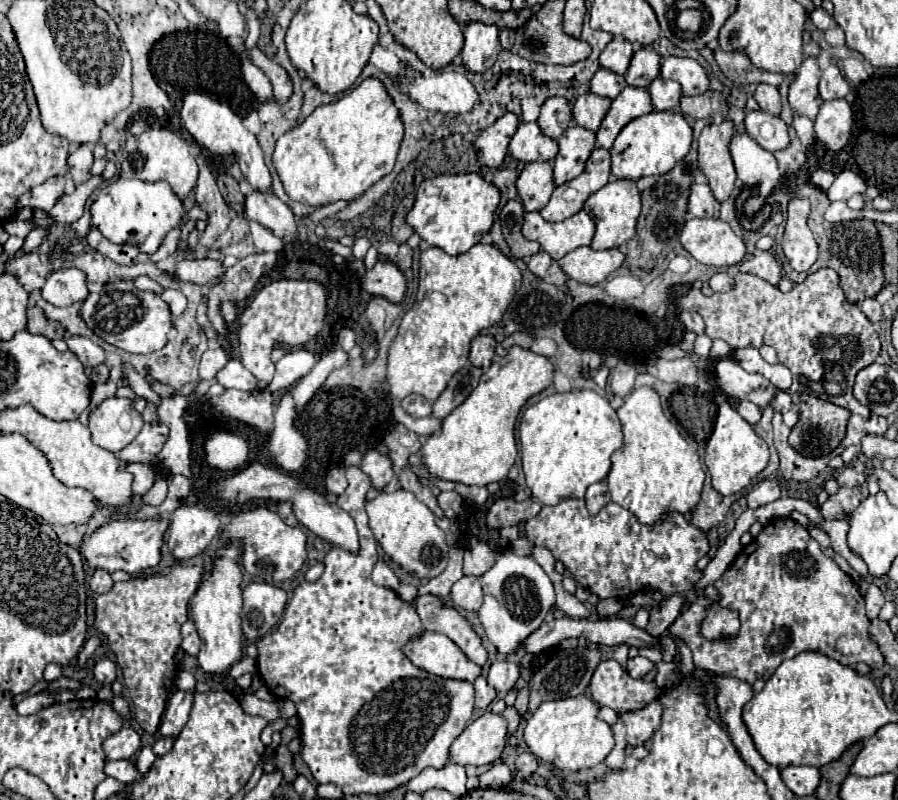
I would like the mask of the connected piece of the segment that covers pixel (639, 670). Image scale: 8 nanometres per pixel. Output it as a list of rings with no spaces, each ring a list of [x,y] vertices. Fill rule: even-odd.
[[[635,656],[635,658],[631,658],[631,660],[627,662],[627,672],[629,672],[631,678],[643,678],[653,666],[655,666],[655,664],[649,662],[647,658],[643,658],[643,656]]]

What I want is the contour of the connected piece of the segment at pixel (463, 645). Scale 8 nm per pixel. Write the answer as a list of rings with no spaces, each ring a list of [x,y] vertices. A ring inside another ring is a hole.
[[[431,594],[419,596],[417,614],[425,626],[425,630],[437,630],[451,638],[461,652],[475,662],[477,666],[485,666],[487,650],[481,644],[481,638],[473,630],[467,616],[463,616],[455,608],[443,608],[443,600]]]

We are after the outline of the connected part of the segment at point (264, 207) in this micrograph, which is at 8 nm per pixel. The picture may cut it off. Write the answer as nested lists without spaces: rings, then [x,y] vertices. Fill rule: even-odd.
[[[253,190],[251,194],[247,194],[245,196],[245,216],[269,228],[279,238],[297,234],[297,222],[295,222],[293,212],[271,190],[269,192]]]

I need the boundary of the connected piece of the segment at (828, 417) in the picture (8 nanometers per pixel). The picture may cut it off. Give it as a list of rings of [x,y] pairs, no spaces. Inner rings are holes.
[[[801,396],[801,416],[791,430],[789,444],[805,456],[823,456],[839,446],[845,436],[849,410],[815,396]]]

